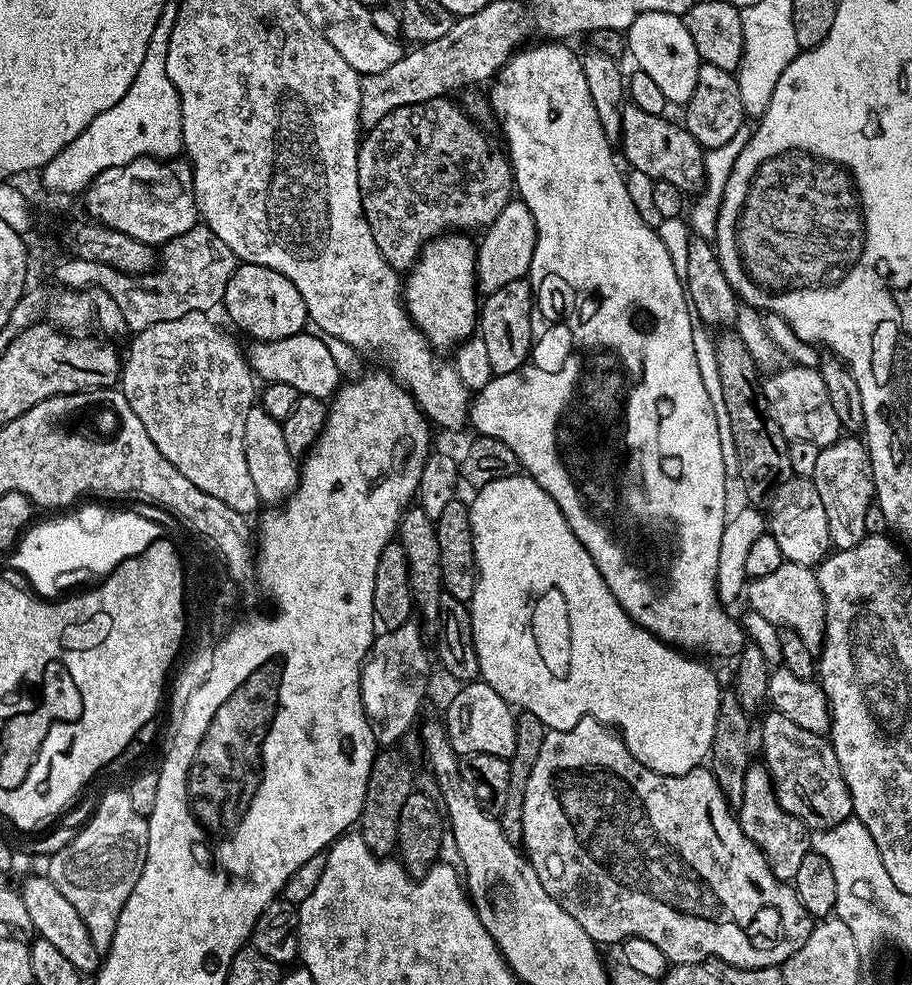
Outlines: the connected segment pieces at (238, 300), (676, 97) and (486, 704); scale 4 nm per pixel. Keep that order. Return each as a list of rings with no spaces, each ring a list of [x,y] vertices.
[[[241,263],[237,267],[226,286],[222,308],[246,335],[252,336],[248,338],[253,341],[290,338],[305,331],[309,323],[306,302],[302,302],[302,294],[298,294],[294,282],[278,274],[278,270],[270,270],[261,264]]]
[[[646,12],[634,18],[626,33],[626,48],[630,56],[632,52],[633,58],[636,59],[635,67],[654,78],[658,90],[662,90],[669,105],[687,105],[694,90],[694,82],[698,82],[698,70],[702,61],[698,50],[694,50],[690,30],[686,30],[681,17],[662,12]]]
[[[479,678],[459,685],[460,688],[452,696],[448,709],[442,715],[442,723],[450,738],[450,746],[454,746],[457,756],[470,754],[494,754],[498,758],[509,761],[514,754],[514,726],[517,713],[513,705],[494,690],[494,686]]]

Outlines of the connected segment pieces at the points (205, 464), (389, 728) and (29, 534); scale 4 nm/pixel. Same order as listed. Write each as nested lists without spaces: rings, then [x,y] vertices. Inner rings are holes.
[[[191,312],[190,314],[182,314],[182,318],[170,318],[170,322],[158,322],[146,330],[135,333],[131,337],[133,340],[132,345],[128,348],[128,356],[126,352],[122,360],[118,388],[119,391],[124,393],[126,402],[130,402],[130,410],[134,410],[134,414],[138,414],[138,419],[142,421],[142,426],[146,426],[146,434],[150,434],[150,442],[154,442],[154,446],[158,446],[158,450],[162,450],[162,454],[168,461],[178,470],[182,470],[182,474],[186,474],[186,478],[190,478],[190,482],[194,482],[194,486],[198,486],[198,490],[206,490],[206,494],[219,498],[222,502],[226,502],[226,506],[230,506],[230,510],[238,510],[238,514],[248,518],[251,517],[251,512],[254,511],[253,513],[255,513],[262,504],[258,490],[254,486],[254,481],[250,478],[250,469],[246,467],[246,446],[244,445],[246,414],[250,414],[250,410],[257,403],[258,380],[252,371],[252,367],[248,364],[245,349],[243,347],[239,348],[236,345],[235,338],[230,333],[223,332],[211,320],[212,318],[207,312]]]
[[[413,618],[400,627],[379,633],[361,665],[363,708],[377,730],[377,741],[384,746],[395,745],[398,742],[396,740],[411,728],[428,688],[432,656],[417,622]]]
[[[92,508],[88,512],[88,524],[84,520],[71,520],[68,516],[61,520],[48,520],[45,524],[33,523],[15,545],[11,553],[12,564],[29,580],[27,583],[34,589],[35,595],[56,598],[77,586],[109,576],[123,560],[142,554],[146,546],[161,539],[161,536],[159,526],[140,512]]]

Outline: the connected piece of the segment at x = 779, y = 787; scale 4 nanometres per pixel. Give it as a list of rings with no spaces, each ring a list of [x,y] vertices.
[[[772,710],[769,713],[758,724],[762,730],[759,751],[764,752],[762,763],[772,775],[772,785],[780,805],[809,830],[838,826],[838,822],[849,820],[853,815],[852,791],[842,778],[842,770],[831,743],[823,735],[811,733],[790,722],[780,712]]]

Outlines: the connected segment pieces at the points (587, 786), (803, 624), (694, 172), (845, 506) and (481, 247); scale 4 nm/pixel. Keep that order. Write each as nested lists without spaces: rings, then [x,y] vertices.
[[[587,716],[586,719],[570,726],[570,730],[545,731],[542,750],[538,750],[538,762],[534,762],[534,770],[530,770],[530,782],[526,782],[526,794],[522,802],[522,851],[534,866],[534,870],[538,874],[538,882],[542,882],[542,886],[546,886],[546,894],[550,894],[550,898],[554,898],[554,902],[558,902],[558,906],[562,906],[562,910],[566,910],[566,914],[570,914],[570,918],[574,918],[574,922],[578,922],[578,926],[582,926],[582,930],[586,930],[586,934],[590,934],[590,938],[600,946],[604,946],[604,944],[619,946],[624,941],[637,936],[638,938],[646,938],[646,942],[654,942],[654,946],[658,946],[658,950],[662,950],[664,957],[672,964],[702,964],[713,960],[722,964],[733,964],[739,968],[761,968],[762,966],[782,966],[790,958],[790,954],[794,954],[794,950],[802,950],[802,942],[806,942],[806,938],[810,938],[812,933],[814,917],[806,910],[806,906],[802,906],[795,887],[791,883],[779,880],[770,870],[760,847],[752,842],[750,838],[746,838],[746,834],[740,829],[737,813],[726,802],[726,798],[722,794],[722,790],[711,770],[701,766],[681,776],[658,774],[654,770],[642,766],[638,762],[638,758],[634,758],[634,754],[630,754],[626,742],[615,728],[596,720],[592,716]]]
[[[785,562],[774,570],[774,574],[766,574],[757,580],[749,579],[747,598],[747,607],[751,611],[762,614],[766,622],[794,630],[806,646],[816,650],[824,643],[824,595],[820,593],[820,583],[812,568]]]
[[[625,103],[622,110],[622,130],[618,141],[619,151],[628,159],[627,167],[642,170],[653,182],[665,180],[672,188],[695,193],[704,183],[704,153],[683,123],[671,124],[667,115],[646,114],[637,104]]]
[[[856,434],[841,435],[833,444],[820,449],[810,479],[822,497],[826,526],[830,526],[831,547],[850,550],[850,546],[858,546],[866,535],[866,510],[870,510],[876,499],[874,470],[867,443]]]
[[[513,198],[506,210],[498,214],[492,227],[479,237],[476,250],[476,282],[481,293],[487,294],[506,286],[506,282],[523,280],[532,271],[532,255],[536,245],[536,223],[524,201]]]

